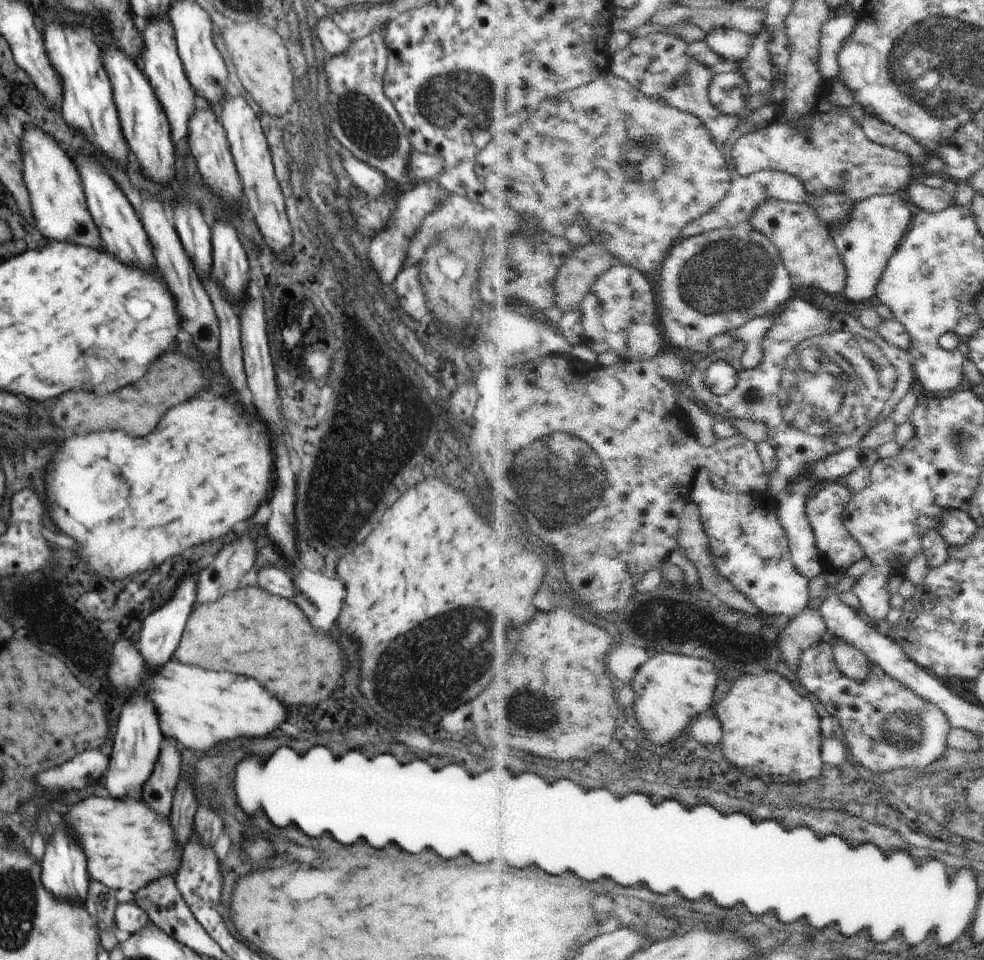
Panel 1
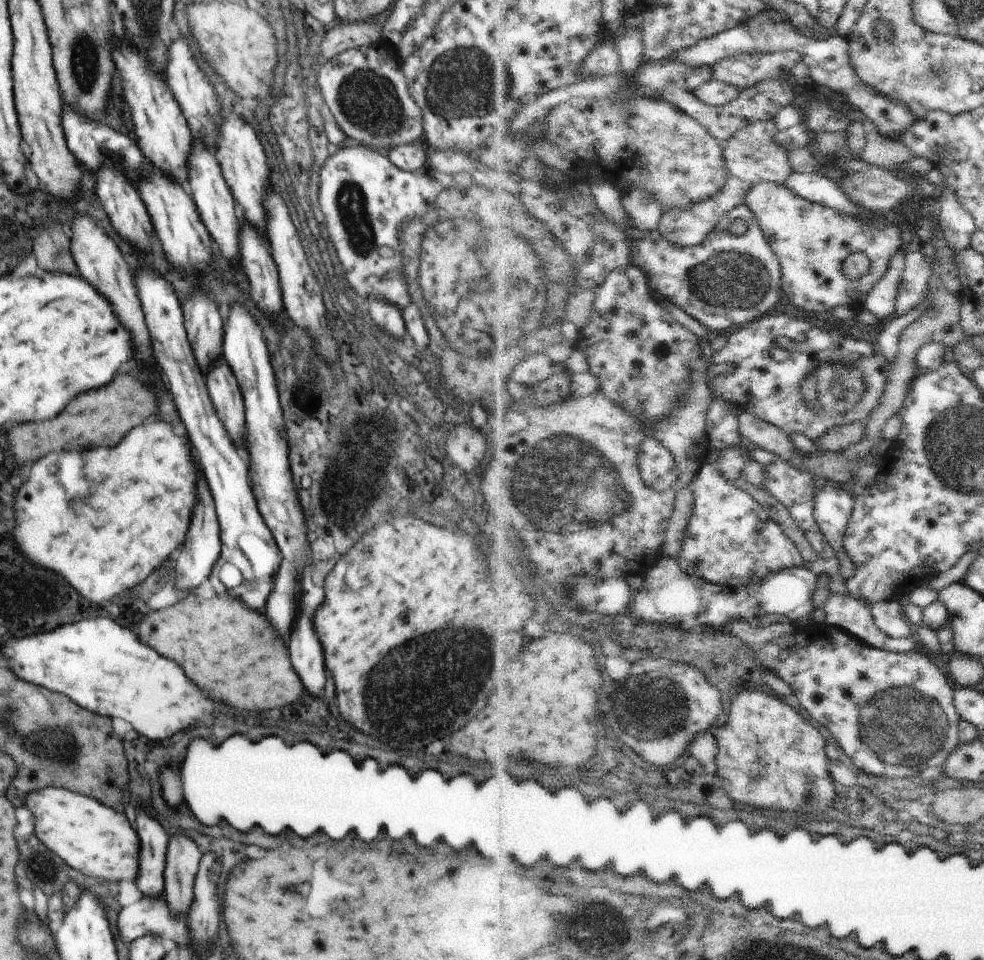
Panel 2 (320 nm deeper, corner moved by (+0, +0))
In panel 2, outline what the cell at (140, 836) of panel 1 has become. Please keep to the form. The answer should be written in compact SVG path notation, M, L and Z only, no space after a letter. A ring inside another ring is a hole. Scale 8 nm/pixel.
M64 787L29 792L24 806L34 815L35 835L76 872L117 883L136 878L140 839L124 813Z

